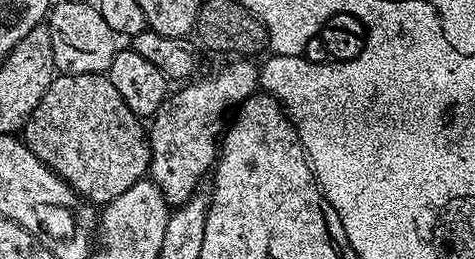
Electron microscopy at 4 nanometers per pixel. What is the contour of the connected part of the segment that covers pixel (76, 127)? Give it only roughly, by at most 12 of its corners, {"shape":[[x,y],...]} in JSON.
{"shape":[[101,73],[55,76],[26,146],[101,207],[143,180],[143,122]]}

